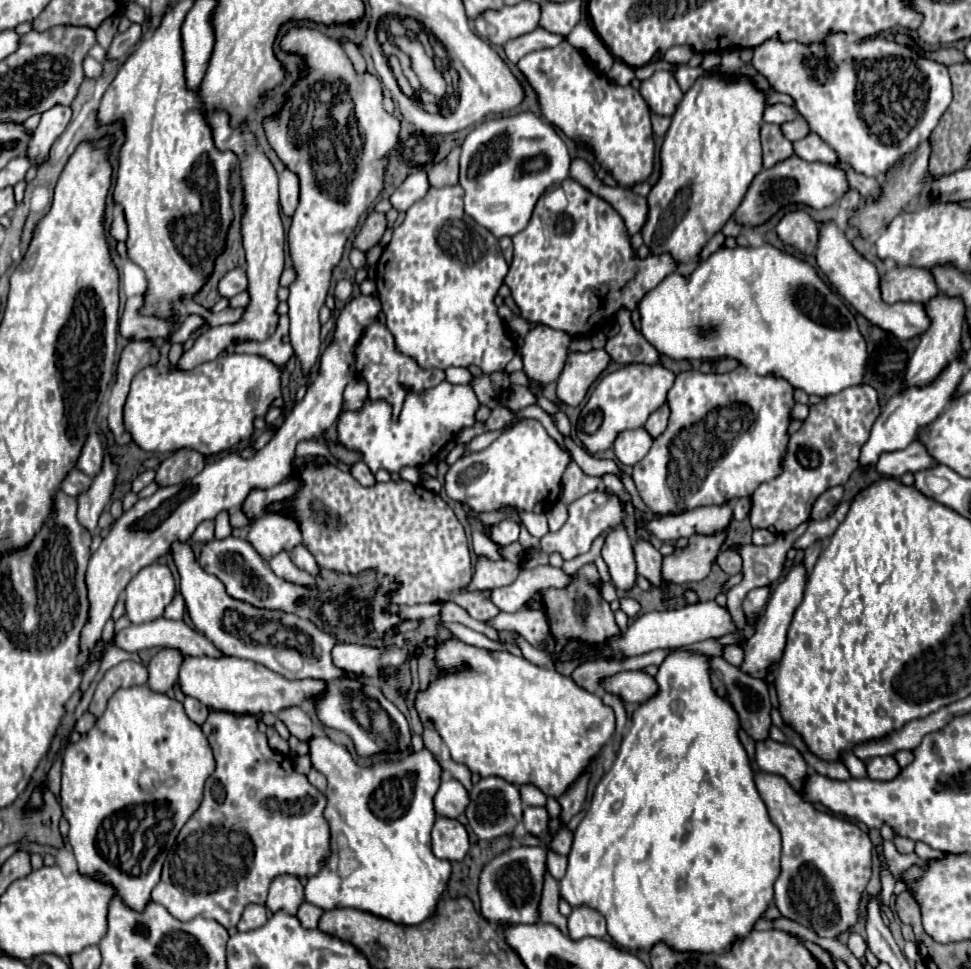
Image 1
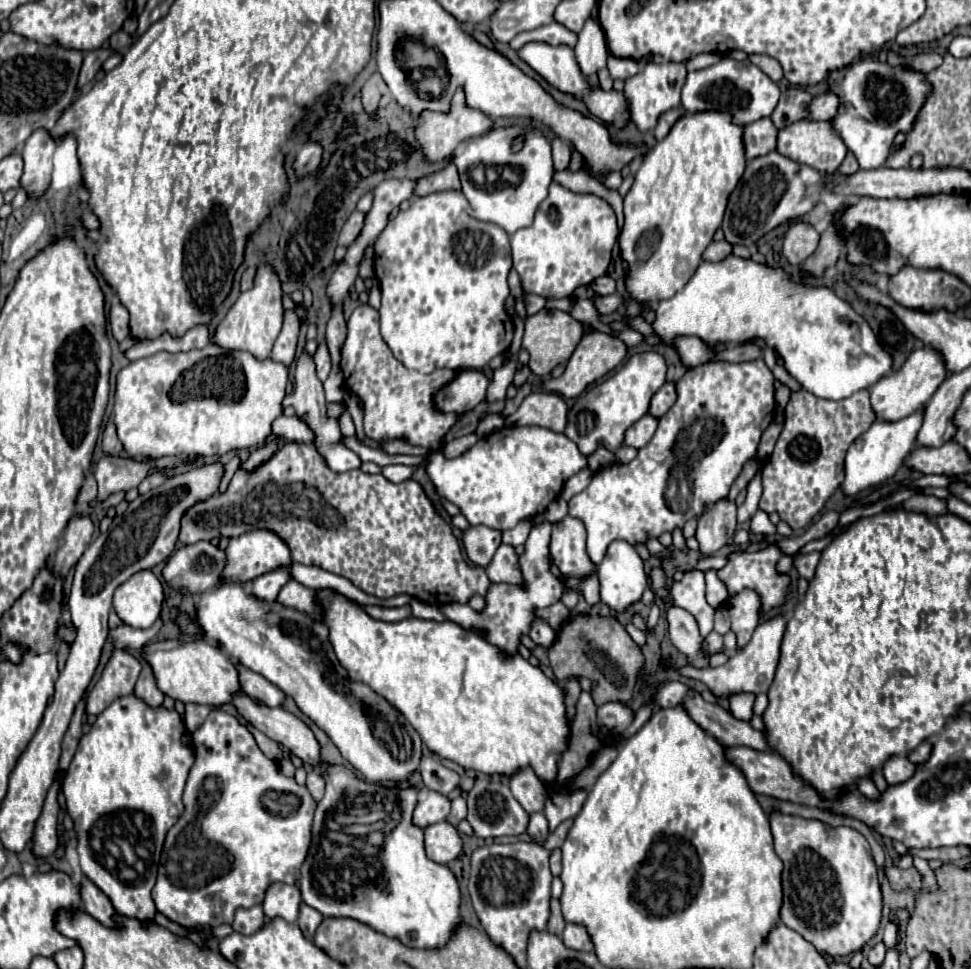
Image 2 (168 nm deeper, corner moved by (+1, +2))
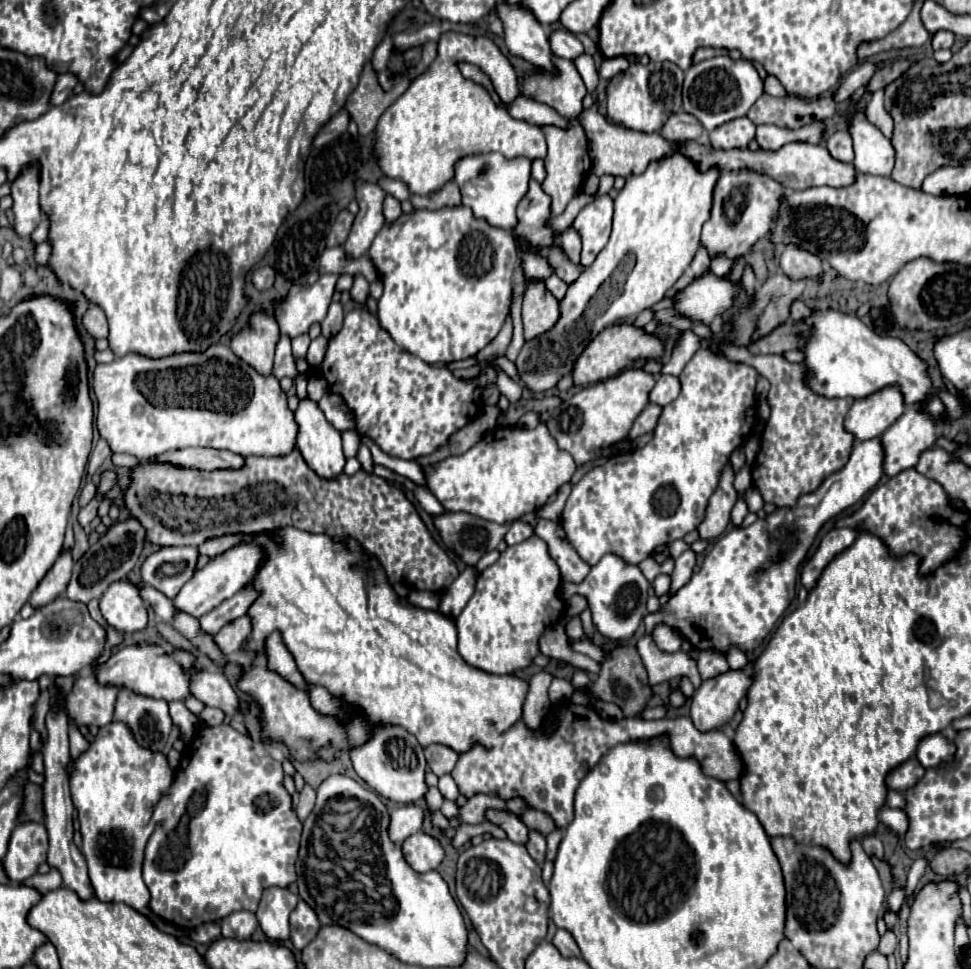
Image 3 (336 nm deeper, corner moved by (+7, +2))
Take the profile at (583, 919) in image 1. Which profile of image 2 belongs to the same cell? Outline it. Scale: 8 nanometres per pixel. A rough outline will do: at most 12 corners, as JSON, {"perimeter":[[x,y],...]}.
{"perimeter":[[583,924],[565,926],[563,942],[573,950],[595,950]]}

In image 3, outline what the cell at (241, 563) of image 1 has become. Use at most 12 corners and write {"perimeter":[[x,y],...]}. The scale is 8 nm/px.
{"perimeter":[[193,546],[159,548],[141,564],[143,582],[167,598],[193,576]]}

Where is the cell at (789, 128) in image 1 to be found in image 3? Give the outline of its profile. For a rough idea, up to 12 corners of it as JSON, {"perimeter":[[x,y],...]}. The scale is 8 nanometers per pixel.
{"perimeter":[[863,62],[841,80],[837,102],[847,100],[877,72],[875,62]]}

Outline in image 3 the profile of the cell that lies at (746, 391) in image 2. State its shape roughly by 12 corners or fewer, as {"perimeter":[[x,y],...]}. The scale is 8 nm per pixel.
{"perimeter":[[699,348],[643,448],[561,514],[589,566],[703,522],[757,420],[757,374]]}

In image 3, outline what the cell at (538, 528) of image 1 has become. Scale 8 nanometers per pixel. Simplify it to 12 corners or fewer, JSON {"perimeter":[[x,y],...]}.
{"perimeter":[[533,536],[481,572],[455,618],[463,660],[525,670],[565,616]]}

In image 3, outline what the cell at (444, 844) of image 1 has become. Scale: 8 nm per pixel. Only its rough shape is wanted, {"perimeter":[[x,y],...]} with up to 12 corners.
{"perimeter":[[425,832],[401,844],[415,872],[435,870],[443,860],[441,844]]}

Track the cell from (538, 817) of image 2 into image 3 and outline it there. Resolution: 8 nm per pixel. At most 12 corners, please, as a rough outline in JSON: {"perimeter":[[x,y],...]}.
{"perimeter":[[529,832],[527,852],[537,862],[545,862],[545,838]]}

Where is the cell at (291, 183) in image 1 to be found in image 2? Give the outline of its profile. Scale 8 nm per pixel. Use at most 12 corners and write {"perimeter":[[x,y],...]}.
{"perimeter":[[305,142],[293,160],[299,180],[317,170],[321,146]]}

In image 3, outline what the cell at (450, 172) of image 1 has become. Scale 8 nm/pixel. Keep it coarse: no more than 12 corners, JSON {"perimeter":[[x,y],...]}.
{"perimeter":[[449,182],[435,194],[411,196],[417,210],[461,206],[459,186]]}

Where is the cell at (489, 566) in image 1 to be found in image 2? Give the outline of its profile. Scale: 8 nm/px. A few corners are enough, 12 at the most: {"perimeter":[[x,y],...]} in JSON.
{"perimeter":[[471,526],[463,544],[471,562],[487,568],[501,532]]}

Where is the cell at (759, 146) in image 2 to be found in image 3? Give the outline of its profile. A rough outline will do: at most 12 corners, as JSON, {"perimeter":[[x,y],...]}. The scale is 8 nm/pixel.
{"perimeter":[[741,116],[709,132],[713,148],[747,148],[755,124]]}

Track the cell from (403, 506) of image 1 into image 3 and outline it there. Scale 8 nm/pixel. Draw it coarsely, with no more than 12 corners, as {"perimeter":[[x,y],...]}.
{"perimeter":[[299,450],[213,472],[141,460],[157,546],[295,526],[355,538],[391,584],[459,574],[399,488]]}

